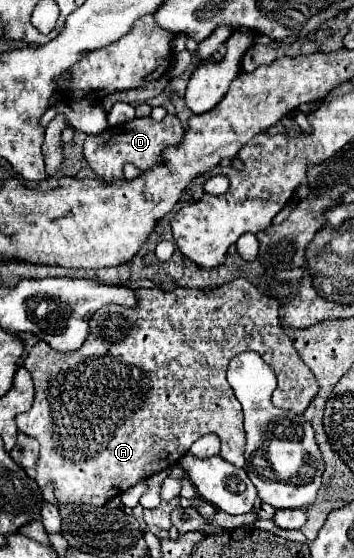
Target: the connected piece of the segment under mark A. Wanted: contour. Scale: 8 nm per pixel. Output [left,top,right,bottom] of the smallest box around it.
[16,279,318,505]

